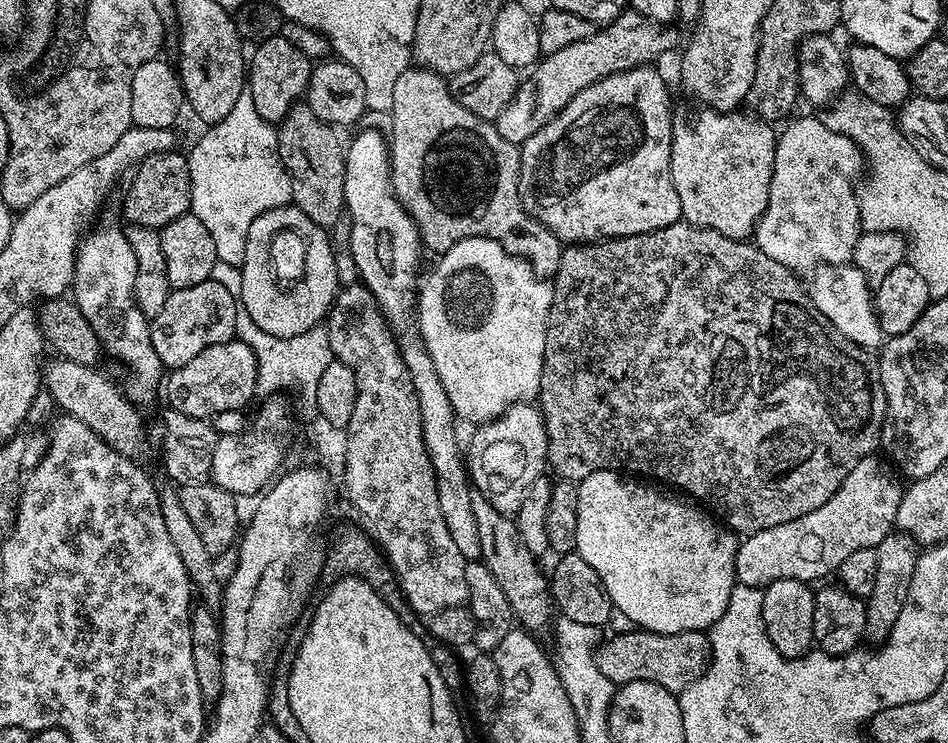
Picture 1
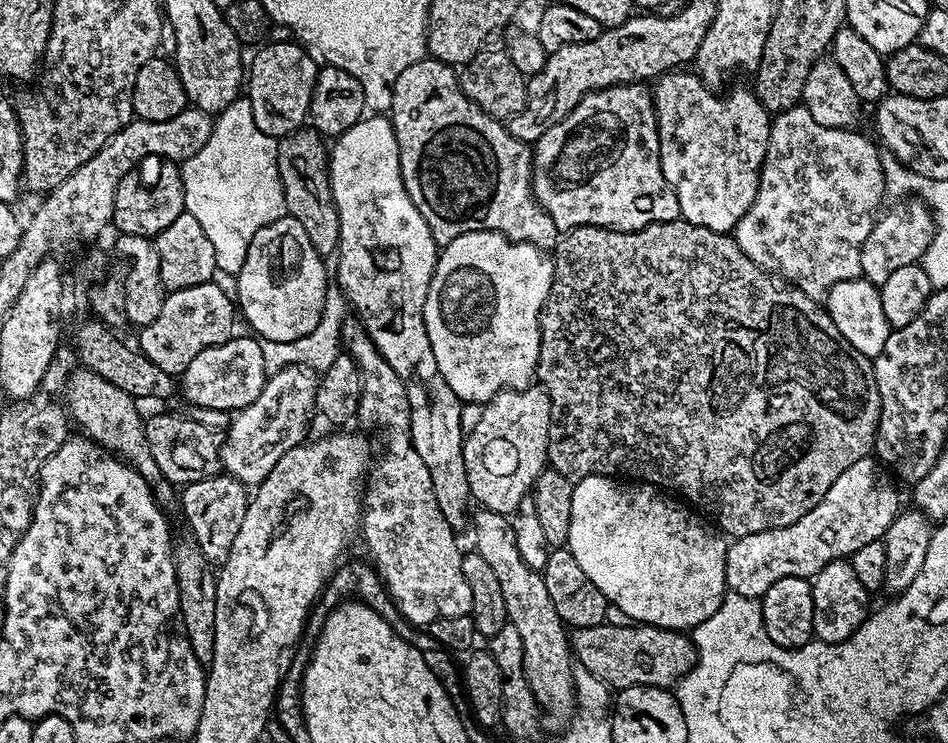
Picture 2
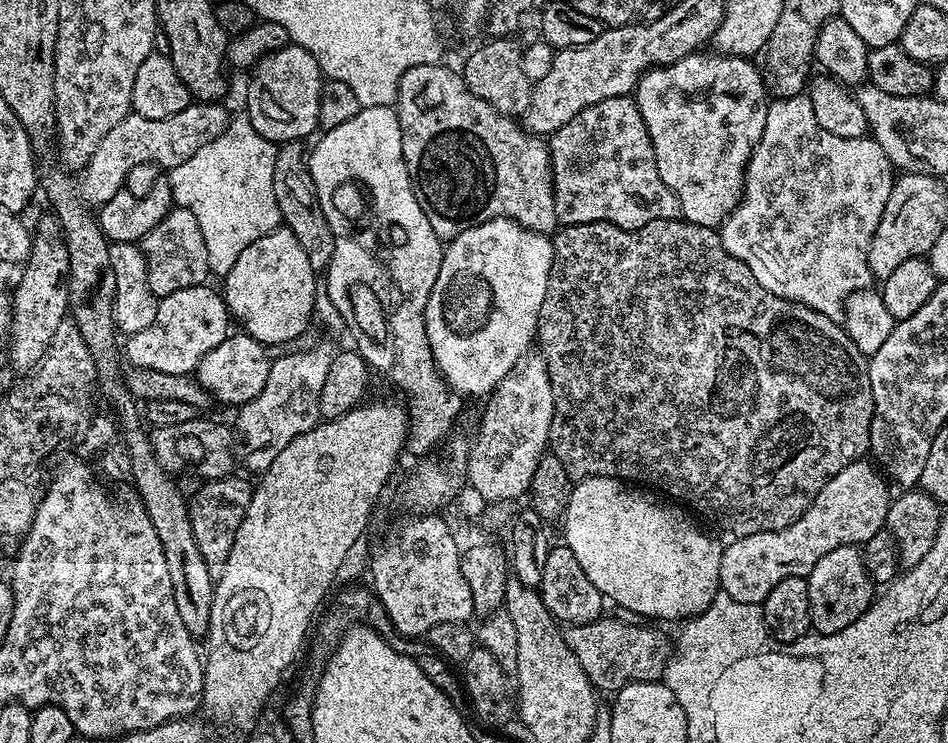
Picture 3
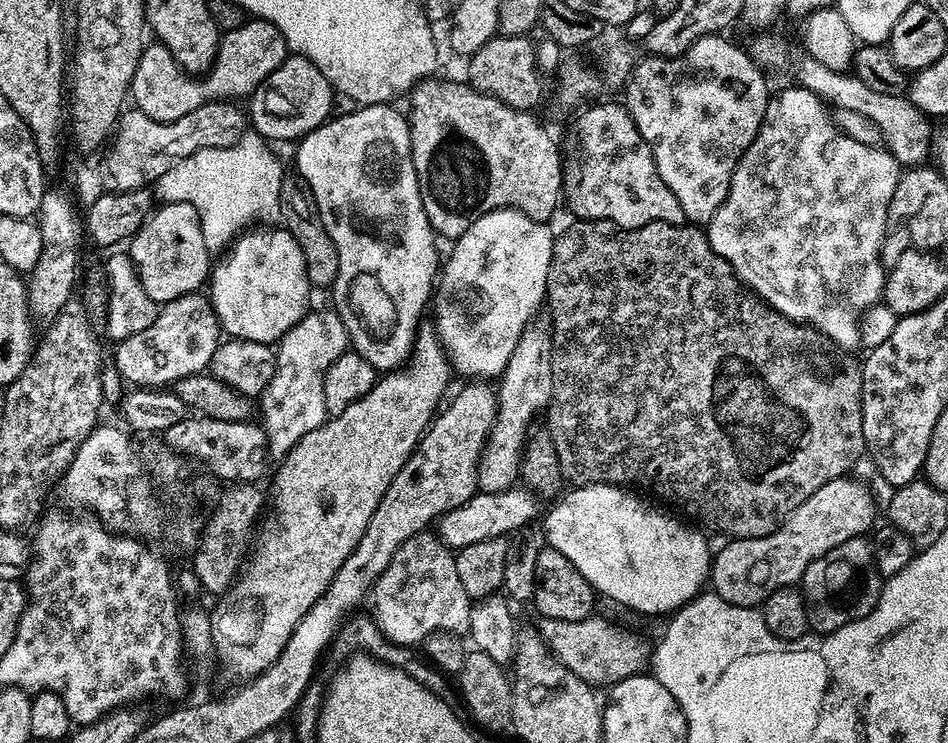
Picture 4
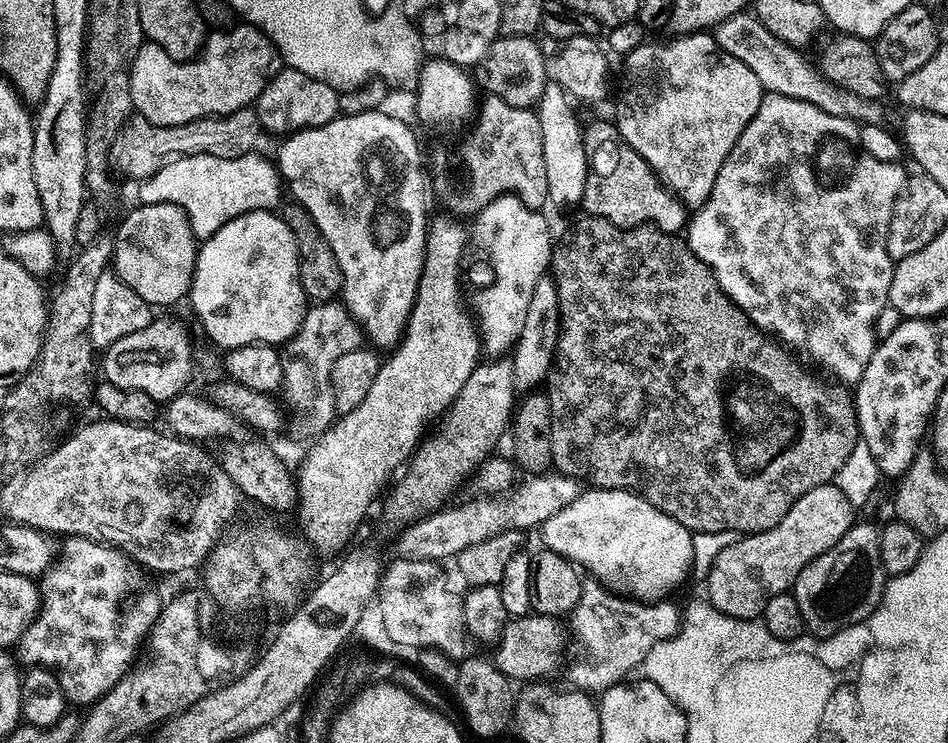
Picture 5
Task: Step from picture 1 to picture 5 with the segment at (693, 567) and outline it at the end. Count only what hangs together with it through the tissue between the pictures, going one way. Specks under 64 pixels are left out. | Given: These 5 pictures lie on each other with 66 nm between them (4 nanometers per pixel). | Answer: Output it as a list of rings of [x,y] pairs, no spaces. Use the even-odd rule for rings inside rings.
[[[592,488],[581,491],[554,518],[542,525],[543,547],[552,552],[560,552],[566,559],[579,566],[585,573],[593,572],[601,585],[607,586],[617,594],[641,602],[660,602],[668,596],[684,579],[688,580],[692,570],[694,533],[682,522],[670,518],[658,506],[654,506],[639,492],[628,492],[624,488]]]

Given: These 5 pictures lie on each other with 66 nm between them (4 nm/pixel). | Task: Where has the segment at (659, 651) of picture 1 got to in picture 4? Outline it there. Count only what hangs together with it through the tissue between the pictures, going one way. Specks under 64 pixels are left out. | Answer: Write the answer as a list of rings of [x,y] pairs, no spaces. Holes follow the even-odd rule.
[[[599,614],[587,616],[578,622],[541,619],[539,623],[538,631],[548,645],[549,652],[587,684],[611,686],[628,676],[639,676],[649,667],[650,644],[648,648],[647,642],[638,633],[619,628],[603,620]]]

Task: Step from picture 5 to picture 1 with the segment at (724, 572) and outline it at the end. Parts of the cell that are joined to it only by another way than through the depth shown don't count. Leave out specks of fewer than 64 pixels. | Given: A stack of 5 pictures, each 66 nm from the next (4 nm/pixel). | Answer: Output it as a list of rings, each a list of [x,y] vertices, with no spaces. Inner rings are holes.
[[[876,454],[862,458],[830,502],[794,522],[782,522],[782,526],[770,526],[770,530],[741,539],[736,549],[737,581],[746,586],[767,586],[782,578],[813,582],[833,575],[854,550],[875,548],[896,528],[902,484],[895,475],[887,459]]]

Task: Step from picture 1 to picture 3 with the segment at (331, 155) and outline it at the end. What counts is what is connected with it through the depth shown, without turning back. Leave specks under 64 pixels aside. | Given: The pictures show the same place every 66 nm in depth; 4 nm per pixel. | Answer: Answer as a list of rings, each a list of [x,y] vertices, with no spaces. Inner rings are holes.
[[[291,140],[289,144],[279,145],[276,153],[276,173],[274,174],[274,196],[278,202],[280,219],[283,227],[290,231],[302,242],[302,250],[306,250],[306,258],[310,258],[310,266],[317,274],[323,273],[330,266],[334,258],[334,234],[322,214],[322,206],[316,197],[316,187],[312,181],[312,175],[308,173],[305,145],[298,140]]]

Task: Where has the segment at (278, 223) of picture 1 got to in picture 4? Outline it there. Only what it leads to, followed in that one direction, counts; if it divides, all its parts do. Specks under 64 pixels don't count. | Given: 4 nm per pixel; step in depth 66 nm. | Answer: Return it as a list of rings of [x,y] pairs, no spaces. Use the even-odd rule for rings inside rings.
[[[283,227],[245,231],[224,258],[224,264],[211,269],[210,299],[220,327],[229,337],[272,346],[310,311],[306,262],[298,242]]]

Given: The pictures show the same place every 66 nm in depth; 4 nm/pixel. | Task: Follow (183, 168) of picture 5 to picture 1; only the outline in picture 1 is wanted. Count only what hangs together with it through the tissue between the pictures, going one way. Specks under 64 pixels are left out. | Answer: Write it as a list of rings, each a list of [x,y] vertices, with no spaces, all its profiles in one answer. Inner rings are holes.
[[[251,95],[240,96],[234,102],[234,110],[205,132],[208,133],[186,156],[192,183],[190,212],[210,230],[217,261],[221,265],[239,266],[244,262],[246,238],[254,218],[272,208],[283,208],[292,200],[292,177],[280,161],[277,129],[258,118]]]

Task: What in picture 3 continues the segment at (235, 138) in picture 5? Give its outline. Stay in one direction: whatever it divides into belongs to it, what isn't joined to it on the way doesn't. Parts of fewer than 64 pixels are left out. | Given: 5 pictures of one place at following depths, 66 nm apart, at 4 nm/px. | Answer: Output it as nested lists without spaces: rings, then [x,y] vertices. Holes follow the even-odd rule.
[[[193,102],[186,110],[178,110],[170,118],[142,118],[129,114],[98,142],[98,150],[90,158],[90,162],[82,170],[82,196],[89,205],[101,206],[109,202],[120,188],[125,187],[128,175],[143,164],[161,164],[164,170],[176,168],[186,158],[198,154],[202,146],[214,142],[230,126],[228,112],[220,102]]]

